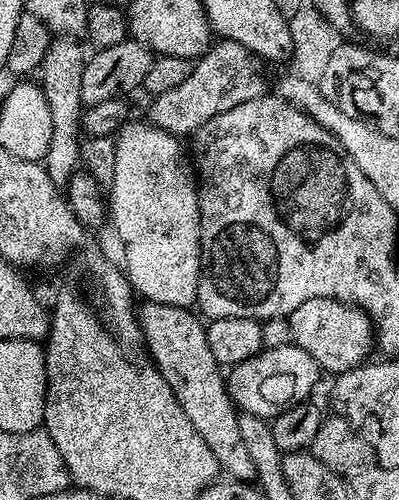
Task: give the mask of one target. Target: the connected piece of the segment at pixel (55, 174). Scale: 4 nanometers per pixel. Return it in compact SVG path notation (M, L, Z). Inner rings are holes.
M54 37L47 48L47 56L43 56L43 64L39 71L39 85L43 96L47 96L47 108L51 108L51 144L47 148L43 165L47 176L58 188L67 185L71 176L77 173L81 162L80 138L83 134L81 85L83 68L87 61L86 47L84 45L81 47L81 44L80 41L71 38Z

